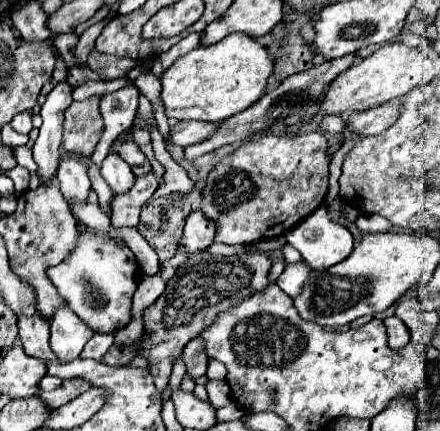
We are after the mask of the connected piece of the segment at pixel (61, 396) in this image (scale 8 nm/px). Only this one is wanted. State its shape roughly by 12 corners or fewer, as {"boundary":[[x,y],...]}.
{"boundary":[[64,380],[40,398],[54,410],[92,388],[88,380]]}

